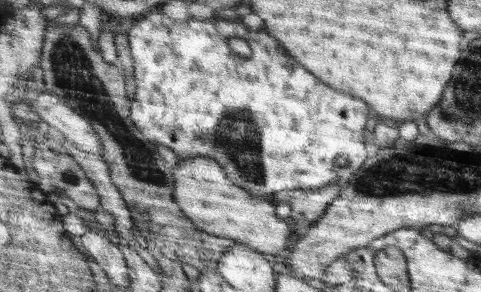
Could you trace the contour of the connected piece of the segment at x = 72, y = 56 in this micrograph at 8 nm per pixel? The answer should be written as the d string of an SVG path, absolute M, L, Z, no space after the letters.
M50 21L46 25L39 65L44 74L44 88L59 96L69 108L87 120L99 136L102 143L99 155L111 165L112 182L123 193L135 227L147 244L170 247L178 252L179 262L193 265L200 271L218 269L221 258L238 242L202 231L183 213L176 199L176 179L172 168L165 166L156 146L129 120L125 78L117 70L117 63L107 64L101 58L89 32L79 22L63 25Z

